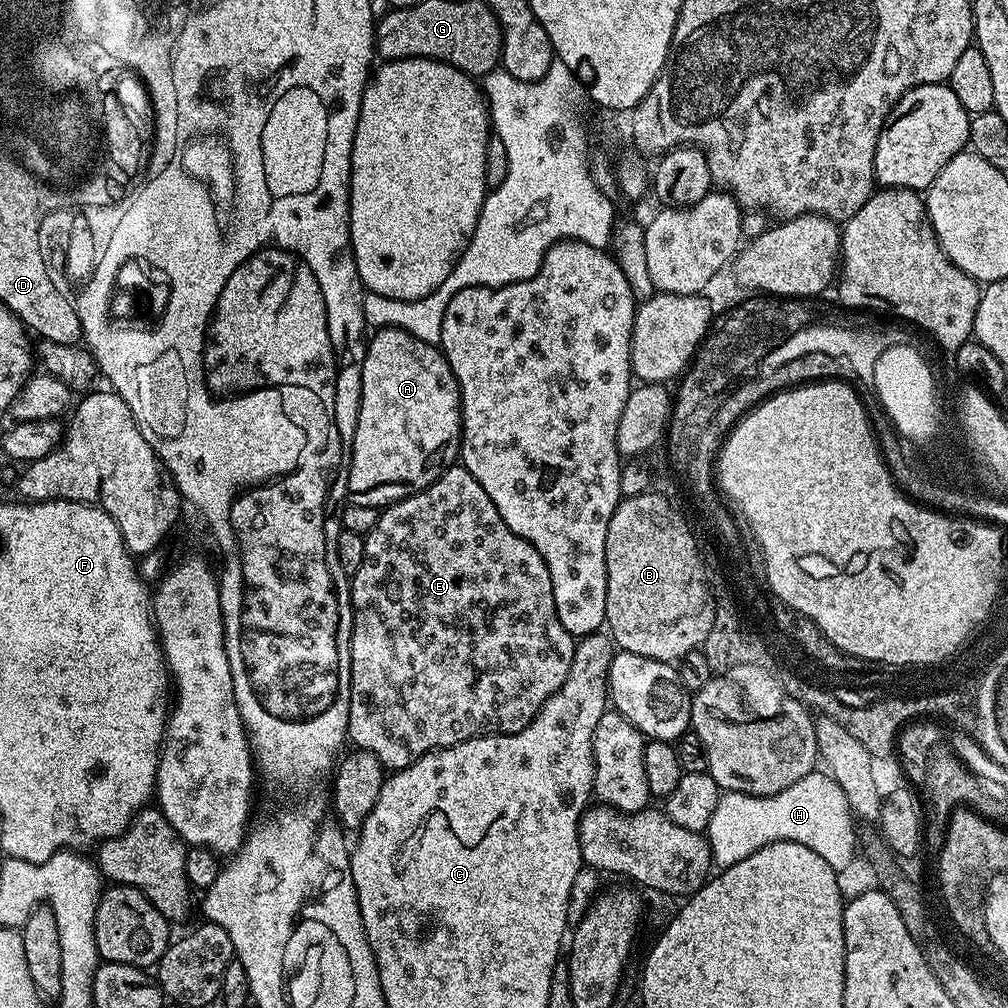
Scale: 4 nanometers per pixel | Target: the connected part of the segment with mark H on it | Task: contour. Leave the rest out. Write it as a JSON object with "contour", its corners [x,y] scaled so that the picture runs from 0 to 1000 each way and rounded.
{"contour":[[[808,764],[804,768],[800,768],[800,772],[792,772],[792,776],[763,790],[718,786],[708,804],[708,812],[704,812],[704,819],[700,826],[709,860],[714,863],[723,861],[736,855],[736,851],[744,851],[744,847],[748,847],[748,843],[756,843],[756,839],[764,839],[768,835],[777,833],[804,839],[804,843],[808,843],[808,847],[819,851],[819,855],[823,855],[823,859],[827,862],[835,861],[849,851],[851,849],[849,821],[845,818],[847,809],[841,801],[839,789],[823,769],[814,766]]]}

